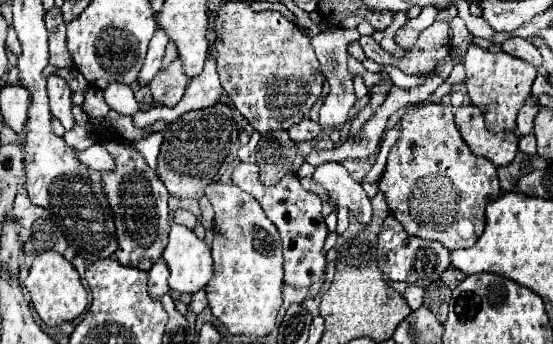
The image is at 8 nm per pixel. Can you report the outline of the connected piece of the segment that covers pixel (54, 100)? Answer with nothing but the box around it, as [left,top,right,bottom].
[47,75,75,131]

